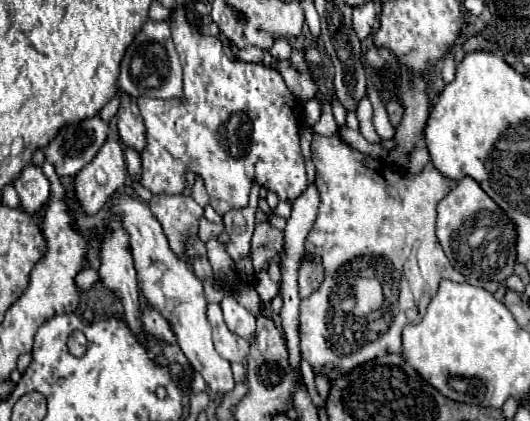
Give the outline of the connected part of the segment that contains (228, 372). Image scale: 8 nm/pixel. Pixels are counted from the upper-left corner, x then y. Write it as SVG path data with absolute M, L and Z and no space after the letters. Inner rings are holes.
M120 193L112 197L110 201L110 213L116 215L124 227L124 231L130 235L130 245L132 245L132 255L134 255L134 265L138 271L138 285L142 295L150 301L150 305L160 311L172 325L178 345L184 351L186 359L190 365L202 373L204 381L212 391L218 395L224 395L234 387L232 379L232 369L230 363L224 361L214 345L212 345L212 329L206 319L206 307L204 307L204 287L200 279L188 269L186 263L182 263L172 249L168 247L166 235L162 231L162 225L158 219L152 215L150 207L126 193Z

